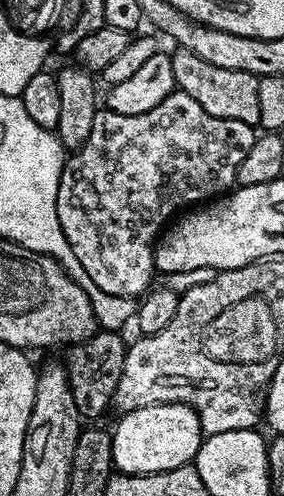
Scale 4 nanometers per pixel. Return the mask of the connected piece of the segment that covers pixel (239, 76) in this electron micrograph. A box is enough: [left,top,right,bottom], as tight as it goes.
[171,47,259,125]

